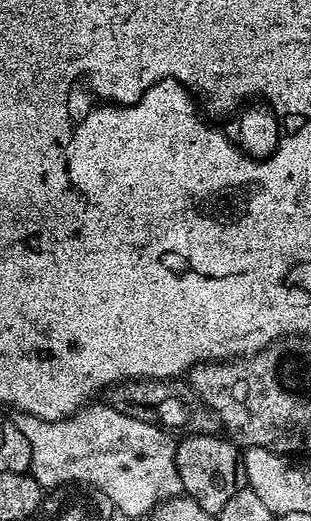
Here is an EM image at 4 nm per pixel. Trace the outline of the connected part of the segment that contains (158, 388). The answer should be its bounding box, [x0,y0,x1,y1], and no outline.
[106,378,222,435]

